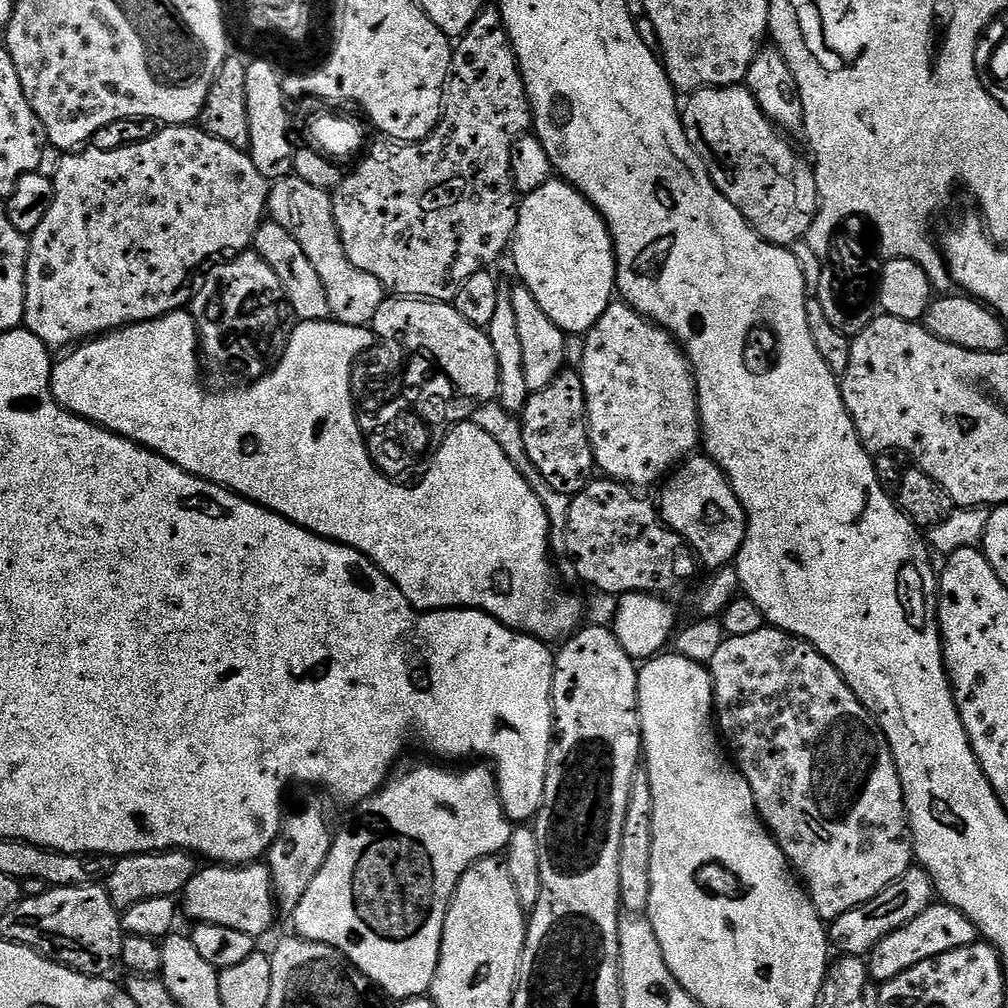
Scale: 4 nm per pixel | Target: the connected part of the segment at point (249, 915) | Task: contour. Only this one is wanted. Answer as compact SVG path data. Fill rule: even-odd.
M263 863L243 866L204 866L190 878L182 893L182 912L196 924L230 926L242 934L260 938L278 916L278 905L272 890L272 875ZM184 900L184 904L183 904Z

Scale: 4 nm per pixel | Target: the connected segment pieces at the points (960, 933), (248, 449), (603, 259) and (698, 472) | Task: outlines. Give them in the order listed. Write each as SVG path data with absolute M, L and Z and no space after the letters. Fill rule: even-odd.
M934 902L926 910L922 910L918 918L906 922L906 926L894 930L886 938L882 938L878 946L874 946L874 950L866 957L868 969L872 979L877 985L881 985L898 978L898 974L906 974L906 970L918 966L918 962L933 960L938 958L938 954L946 954L950 950L969 948L977 940L974 922L970 922L970 918L962 914L962 910L943 902Z
M181 310L147 320L141 324L127 324L125 328L118 328L114 332L95 337L73 347L67 354L61 355L64 356L61 360L59 357L52 365L52 393L56 401L66 411L74 413L75 416L81 416L83 420L97 424L99 428L110 430L122 438L133 440L135 444L157 452L159 456L165 456L182 470L203 480L221 484L224 488L229 488L230 491L237 492L240 496L264 498L260 496L280 496L284 492L284 504L275 505L274 508L278 515L284 516L290 522L294 522L314 534L326 537L327 540L337 540L339 544L350 546L366 558L373 560L392 579L394 586L398 586L398 590L402 590L402 594L406 594L406 598L411 602L413 608L421 610L476 608L480 612L485 612L487 616L494 617L495 620L502 622L508 628L513 628L516 632L522 632L526 636L534 636L545 642L567 640L569 636L573 635L574 627L572 628L572 612L564 604L573 603L573 610L583 613L586 608L585 601L583 599L576 600L574 593L563 592L556 585L556 576L552 573L553 557L550 555L549 549L551 526L548 524L546 506L542 506L542 502L538 498L538 494L534 494L530 482L526 482L526 478L522 478L522 474L518 474L514 462L510 462L510 458L506 458L506 450L502 450L502 446L498 446L498 442L494 442L494 438L490 438L490 434L486 434L486 430L482 430L482 426L471 422L453 426L446 434L442 446L427 465L429 468L428 473L424 476L424 481L414 485L413 488L407 488L406 485L400 484L404 482L393 482L372 463L367 443L360 432L356 402L352 398L354 383L352 363L363 352L371 353L377 343L376 333L368 326L359 328L349 324L338 324L331 318L305 320L293 327L292 336L288 340L283 358L276 363L275 368L268 375L245 383L243 385L245 388L232 388L229 392L207 392L200 385L202 349L200 333L196 331L196 320L191 311ZM532 592L548 593L545 594L544 600L539 600Z
M559 178L548 180L546 186L538 186L538 190L527 193L519 201L518 207L520 213L516 235L510 245L510 257L516 263L519 283L534 294L538 306L542 306L546 318L550 318L554 326L566 334L587 334L594 322L602 318L608 305L613 303L616 292L616 252L602 214L578 189Z
M693 454L667 477L664 486L664 493L658 499L658 511L664 523L681 541L692 543L691 551L708 570L731 565L740 553L748 529L748 516L724 471L707 455Z

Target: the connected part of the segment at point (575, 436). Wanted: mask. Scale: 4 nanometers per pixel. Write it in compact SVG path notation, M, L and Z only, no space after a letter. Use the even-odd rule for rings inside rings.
M565 367L550 386L529 395L522 413L522 438L534 466L538 466L542 478L558 494L574 497L592 483L597 467L588 433L588 403L584 383L575 367Z

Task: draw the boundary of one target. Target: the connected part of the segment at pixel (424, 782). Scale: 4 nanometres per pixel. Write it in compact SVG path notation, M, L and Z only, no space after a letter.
M420 764L417 768L402 773L401 776L393 775L381 791L371 796L369 800L363 801L355 809L356 817L341 832L339 829L335 833L332 849L322 870L318 870L318 878L310 882L310 890L306 890L302 902L298 902L295 912L291 913L290 920L296 923L295 935L301 940L313 940L322 942L326 946L334 946L367 980L371 980L385 997L393 996L397 1002L423 997L431 989L434 974L438 970L440 943L448 904L456 892L462 874L466 874L466 870L470 870L470 866L480 860L499 857L507 849L514 827L513 821L509 820L504 812L504 804L500 800L500 788L496 785L495 771L491 767L483 767L468 768L465 772L451 772L450 769L439 768L436 764Z

